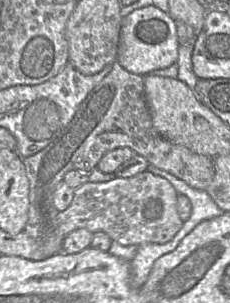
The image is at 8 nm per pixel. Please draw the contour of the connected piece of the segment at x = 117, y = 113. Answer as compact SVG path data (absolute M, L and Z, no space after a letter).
M115 62L109 74L96 85L80 104L73 119L64 130L43 150L23 158L29 182L29 209L24 232L36 240L50 236L56 229L56 220L59 213L53 204L53 193L65 174L73 170L90 172L96 168L104 154L122 147L130 148L135 154L144 157L149 165L172 174L197 190L205 191L214 177L212 157L197 154L185 146L172 143L156 131L145 98L144 76L132 74Z

